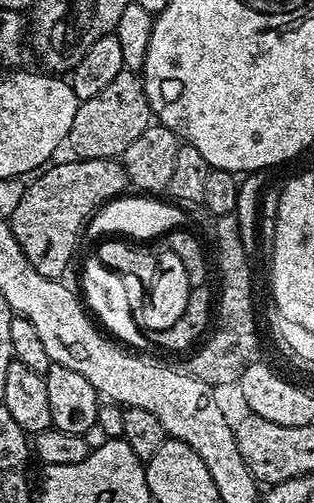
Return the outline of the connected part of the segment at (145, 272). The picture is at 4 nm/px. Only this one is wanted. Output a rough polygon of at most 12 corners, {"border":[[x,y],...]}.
{"border":[[119,236],[95,258],[129,279],[144,299],[145,332],[170,328],[186,309],[186,268],[170,248],[143,250]]}

